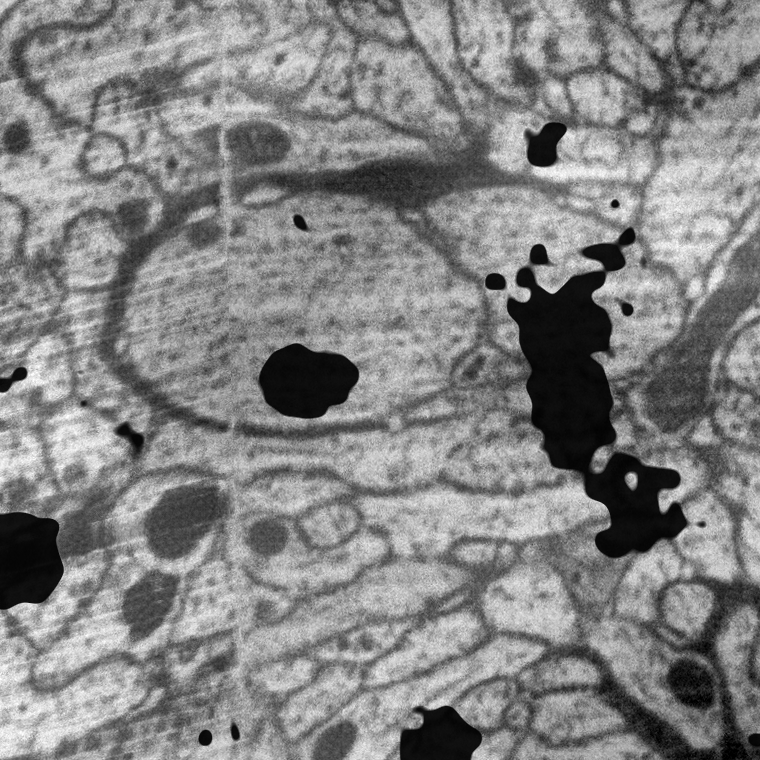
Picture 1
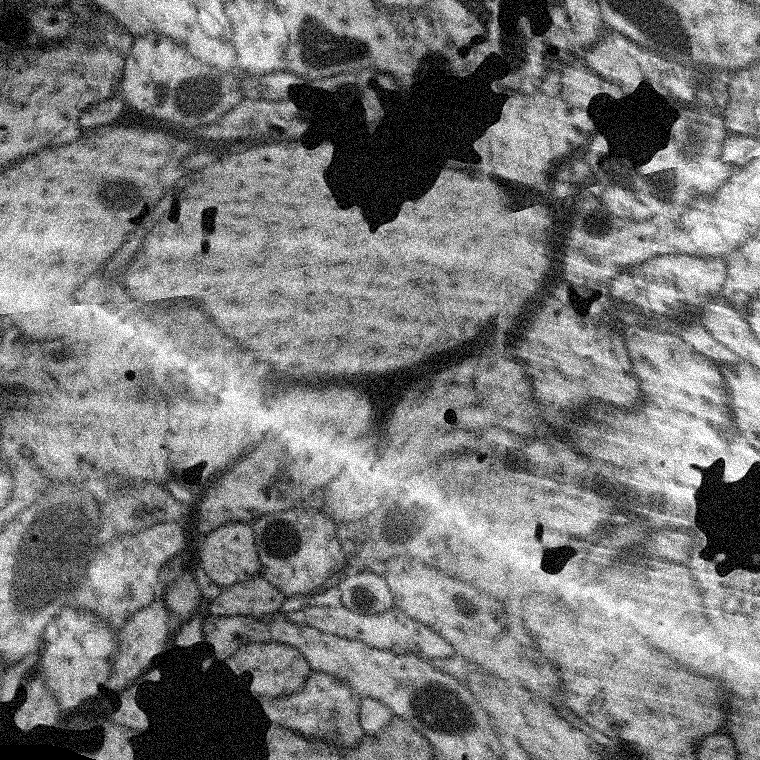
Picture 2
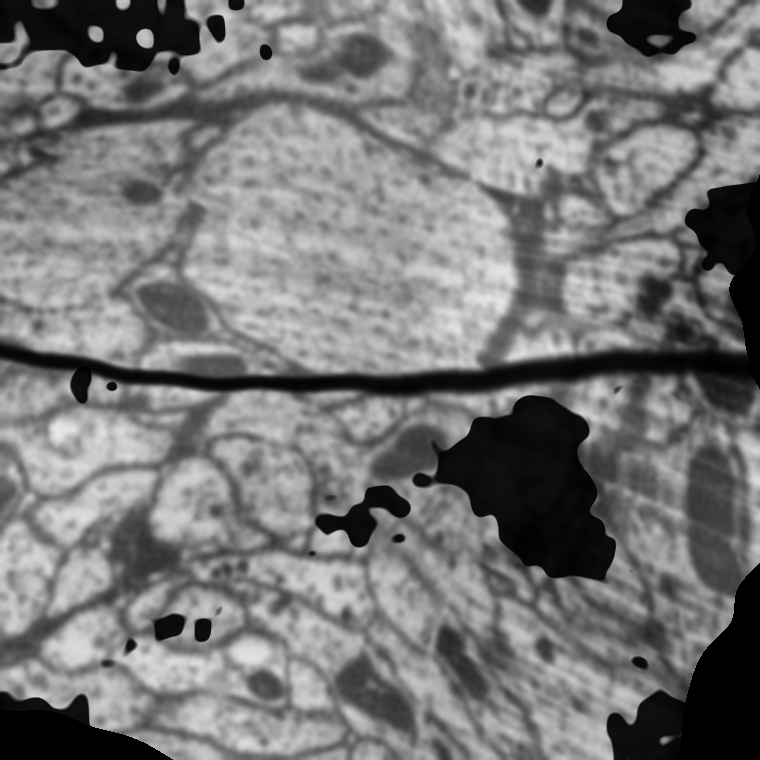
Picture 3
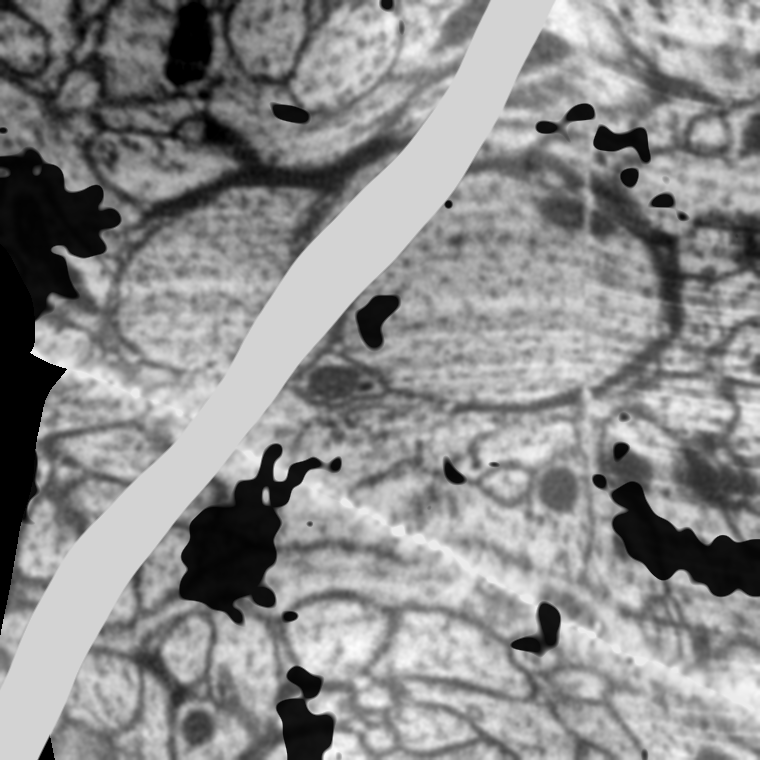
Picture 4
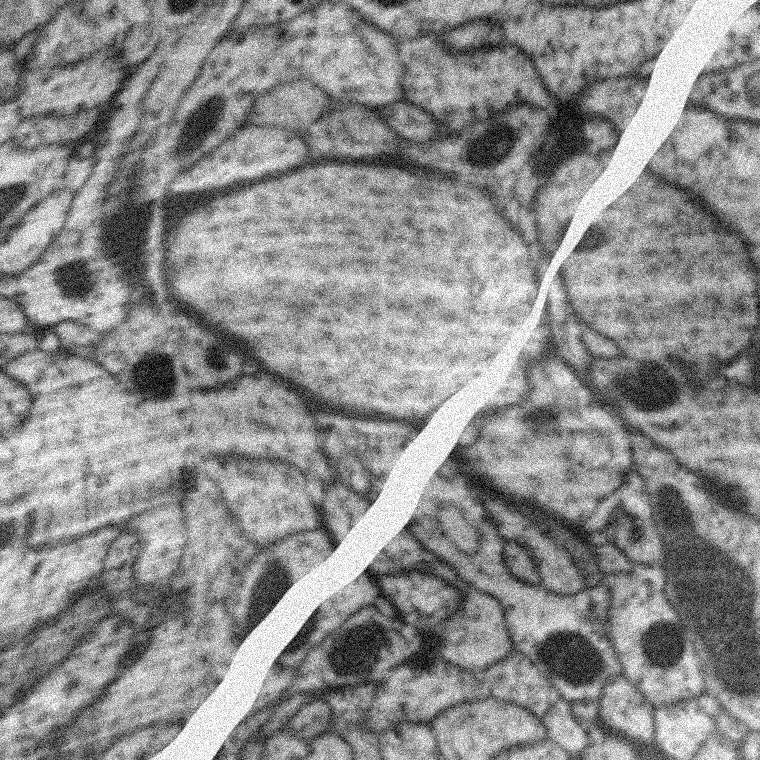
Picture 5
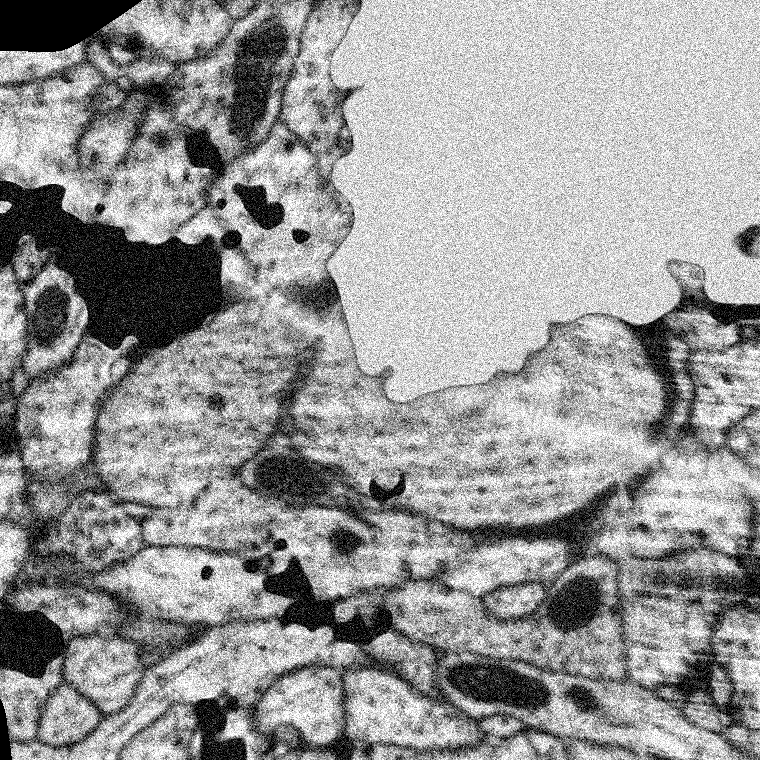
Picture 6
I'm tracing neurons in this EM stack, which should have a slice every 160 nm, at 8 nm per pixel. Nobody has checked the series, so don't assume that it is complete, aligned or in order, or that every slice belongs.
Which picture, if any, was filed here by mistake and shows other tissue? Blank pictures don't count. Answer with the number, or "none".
none

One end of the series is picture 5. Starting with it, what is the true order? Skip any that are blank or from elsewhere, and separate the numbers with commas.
5, 2, 3, 6, 4, 1

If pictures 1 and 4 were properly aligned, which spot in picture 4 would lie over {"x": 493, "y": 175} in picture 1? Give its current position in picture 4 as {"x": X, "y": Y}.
{"x": 268, "y": 177}

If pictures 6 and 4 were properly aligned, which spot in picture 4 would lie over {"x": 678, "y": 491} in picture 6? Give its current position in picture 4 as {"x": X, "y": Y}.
{"x": 633, "y": 392}

